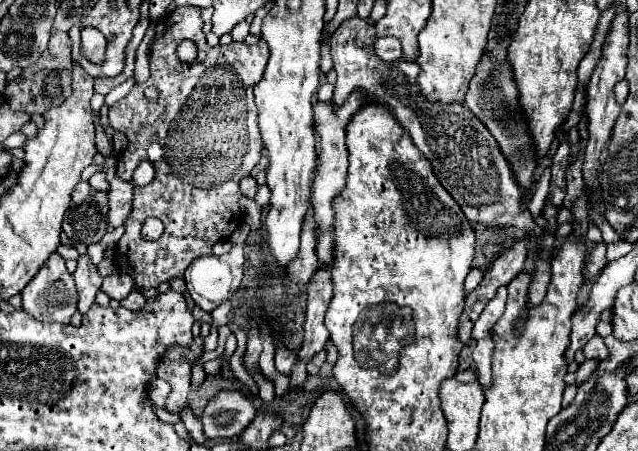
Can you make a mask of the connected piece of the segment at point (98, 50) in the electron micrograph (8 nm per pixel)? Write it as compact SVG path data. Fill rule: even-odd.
M83 29L81 31L81 51L89 61L95 61L97 65L101 65L101 61L105 59L105 37L101 31L97 29Z

